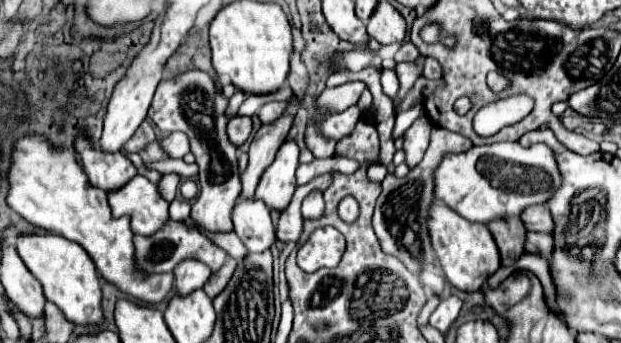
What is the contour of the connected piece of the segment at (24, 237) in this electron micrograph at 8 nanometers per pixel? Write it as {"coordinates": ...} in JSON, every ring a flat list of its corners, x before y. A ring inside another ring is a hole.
{"coordinates":[[21,233,17,239,17,253,33,277,41,283,45,299,55,303,69,321,85,325,91,321,99,323,103,319,101,283,97,279,95,263,91,263,91,257,83,251,83,247,53,233]]}

